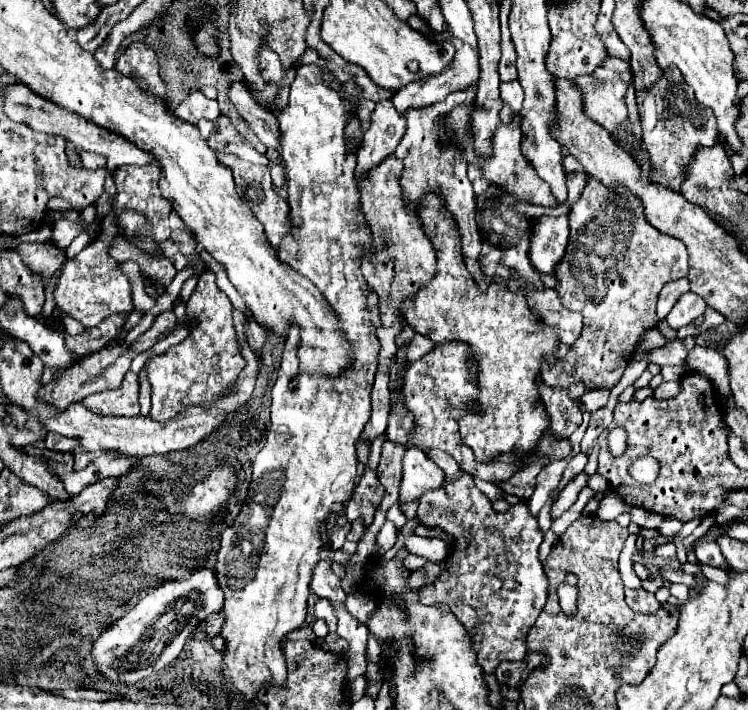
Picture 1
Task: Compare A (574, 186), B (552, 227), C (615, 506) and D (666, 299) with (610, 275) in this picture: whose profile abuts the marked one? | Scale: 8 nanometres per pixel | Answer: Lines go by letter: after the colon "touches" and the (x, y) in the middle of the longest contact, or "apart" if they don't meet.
A: touches (579, 195)
B: touches (566, 245)
C: apart
D: touches (659, 295)

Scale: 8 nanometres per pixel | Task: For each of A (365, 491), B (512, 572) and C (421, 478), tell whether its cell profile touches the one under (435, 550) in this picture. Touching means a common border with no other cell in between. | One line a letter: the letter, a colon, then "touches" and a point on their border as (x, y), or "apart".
A: apart
B: touches (448, 550)
C: apart

